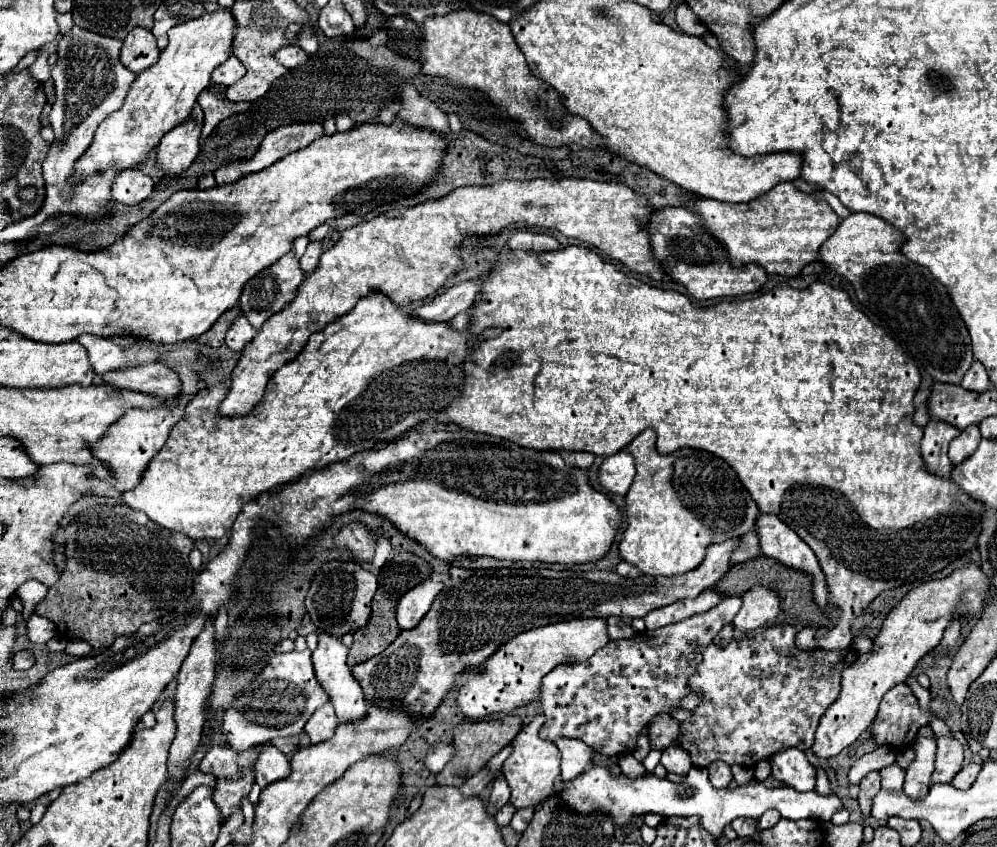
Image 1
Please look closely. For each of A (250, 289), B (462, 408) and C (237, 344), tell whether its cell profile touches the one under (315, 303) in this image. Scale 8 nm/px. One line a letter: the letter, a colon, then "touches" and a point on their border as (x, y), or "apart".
A: touches (284, 305)
B: touches (606, 258)
C: touches (250, 340)

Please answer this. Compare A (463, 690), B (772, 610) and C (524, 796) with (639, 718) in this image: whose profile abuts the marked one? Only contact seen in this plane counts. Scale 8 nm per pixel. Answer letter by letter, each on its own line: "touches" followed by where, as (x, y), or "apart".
A: touches (567, 662)
B: touches (738, 610)
C: touches (540, 729)

